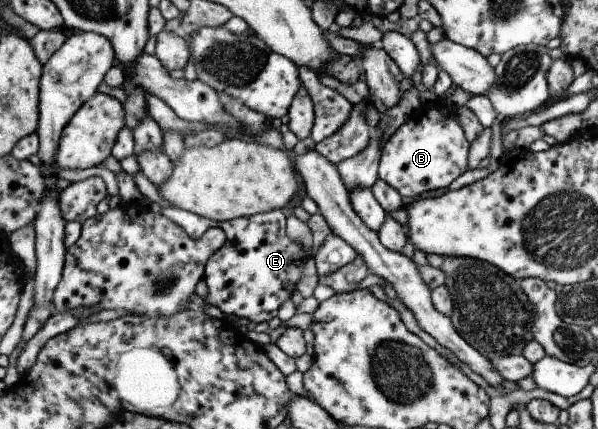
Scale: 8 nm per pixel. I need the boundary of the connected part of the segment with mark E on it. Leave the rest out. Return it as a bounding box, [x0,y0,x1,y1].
[161,205,309,324]

